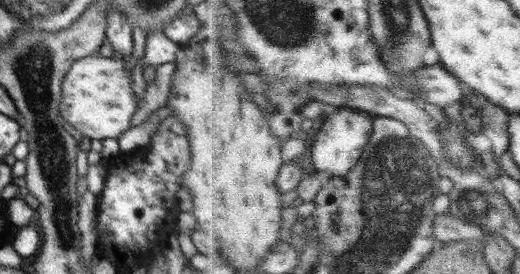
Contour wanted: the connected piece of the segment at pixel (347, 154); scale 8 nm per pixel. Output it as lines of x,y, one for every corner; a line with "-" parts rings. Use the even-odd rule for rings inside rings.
355,107
332,109
323,123
313,148
313,161
317,171
329,177
347,177
359,165
363,153
374,137
375,116
369,111

